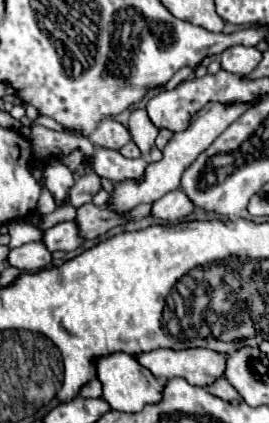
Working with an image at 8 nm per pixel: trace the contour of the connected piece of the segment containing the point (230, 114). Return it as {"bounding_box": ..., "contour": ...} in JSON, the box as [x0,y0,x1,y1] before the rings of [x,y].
{"bounding_box":[111,104,249,212],"contour":[[[207,104],[203,110],[199,110],[199,112],[191,118],[189,130],[175,134],[173,140],[165,146],[165,150],[163,150],[163,160],[147,166],[145,180],[143,180],[141,184],[137,184],[137,182],[133,182],[133,180],[115,184],[115,194],[111,196],[111,200],[115,200],[115,202],[111,204],[111,208],[113,208],[113,210],[119,210],[119,212],[125,212],[125,210],[131,210],[131,208],[135,208],[135,206],[139,206],[139,204],[151,204],[151,202],[159,200],[161,196],[165,196],[167,192],[179,188],[179,186],[181,186],[181,172],[185,172],[185,168],[189,168],[189,164],[193,164],[193,160],[195,160],[201,152],[205,152],[205,148],[209,148],[209,144],[211,144],[221,132],[225,132],[225,128],[227,128],[233,120],[237,120],[247,108],[249,108],[247,104],[231,104],[231,106]]]}

